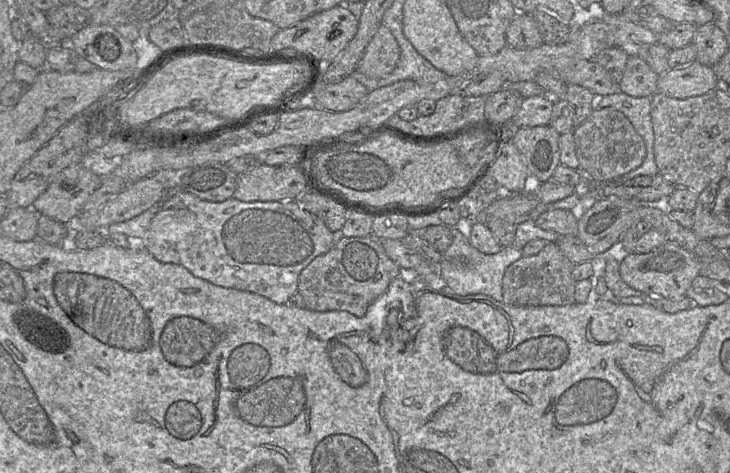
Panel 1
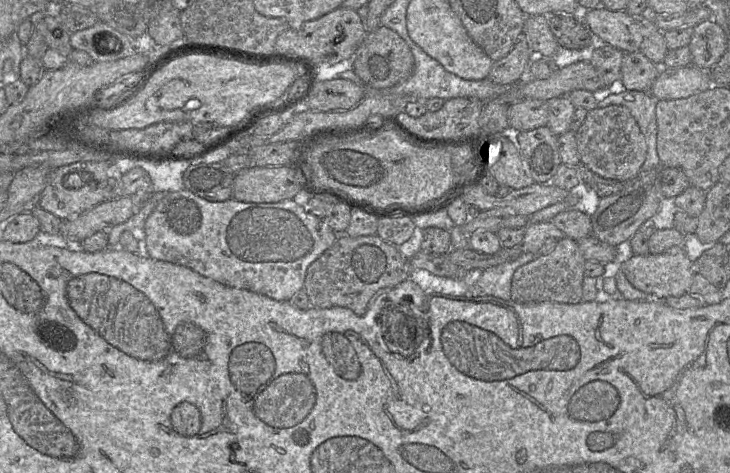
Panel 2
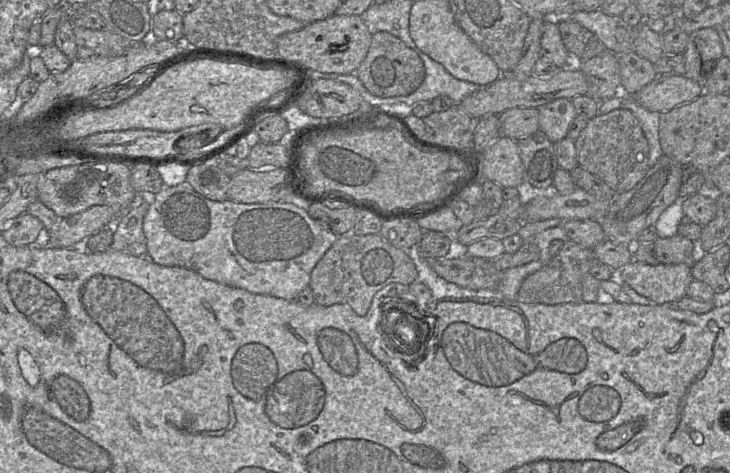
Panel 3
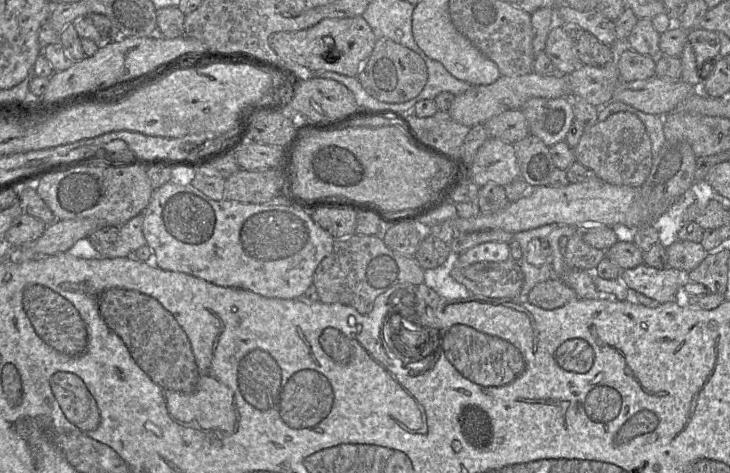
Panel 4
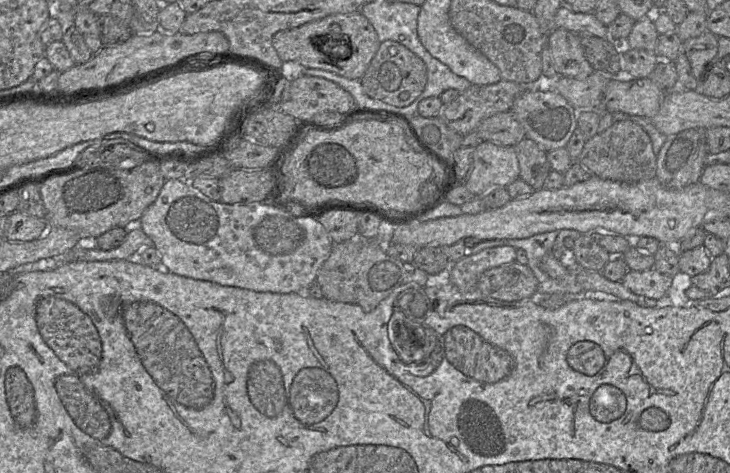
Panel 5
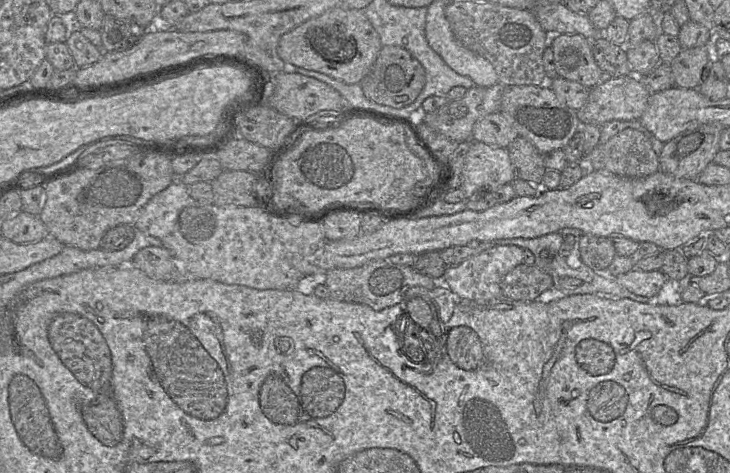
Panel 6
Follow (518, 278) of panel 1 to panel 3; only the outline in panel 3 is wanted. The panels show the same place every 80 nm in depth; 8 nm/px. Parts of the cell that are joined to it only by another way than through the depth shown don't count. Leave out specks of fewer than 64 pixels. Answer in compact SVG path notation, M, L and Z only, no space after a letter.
M568 239L564 242L562 249L546 265L528 275L522 281L517 293L517 301L527 304L547 305L583 302L582 279L588 273L594 261L595 257L592 250Z

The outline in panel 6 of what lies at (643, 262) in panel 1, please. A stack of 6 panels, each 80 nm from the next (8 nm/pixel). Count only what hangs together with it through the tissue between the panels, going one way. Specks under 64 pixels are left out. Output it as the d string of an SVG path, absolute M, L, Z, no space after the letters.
M632 269L615 279L631 293L645 297L657 295L667 281L666 275L660 270L643 271L638 269Z

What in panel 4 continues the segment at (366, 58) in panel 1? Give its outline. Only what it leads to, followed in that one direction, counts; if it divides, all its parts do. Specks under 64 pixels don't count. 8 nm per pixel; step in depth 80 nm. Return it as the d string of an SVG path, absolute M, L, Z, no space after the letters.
M380 38L376 40L374 49L357 78L373 98L385 103L399 104L414 99L422 92L428 81L428 70L419 54L389 38Z

